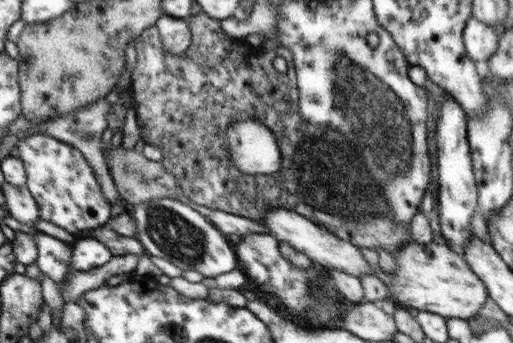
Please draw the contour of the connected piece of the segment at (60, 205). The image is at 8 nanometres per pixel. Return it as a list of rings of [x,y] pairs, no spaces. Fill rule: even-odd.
[[[43,134],[22,138],[16,146],[26,171],[26,188],[39,202],[41,220],[53,222],[72,235],[107,225],[112,206],[101,192],[93,168],[77,148]]]

